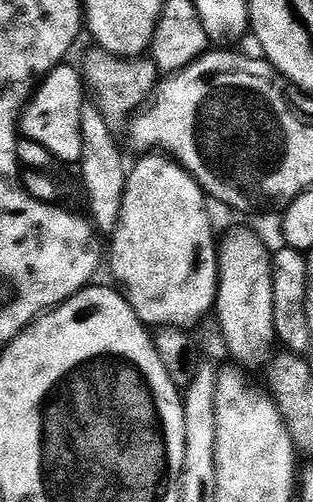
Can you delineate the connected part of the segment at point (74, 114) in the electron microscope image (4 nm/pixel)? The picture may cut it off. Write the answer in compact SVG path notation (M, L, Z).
M61 64L37 85L22 111L22 134L27 141L42 144L53 159L79 163L82 156L82 108L86 104L86 83L81 71Z

